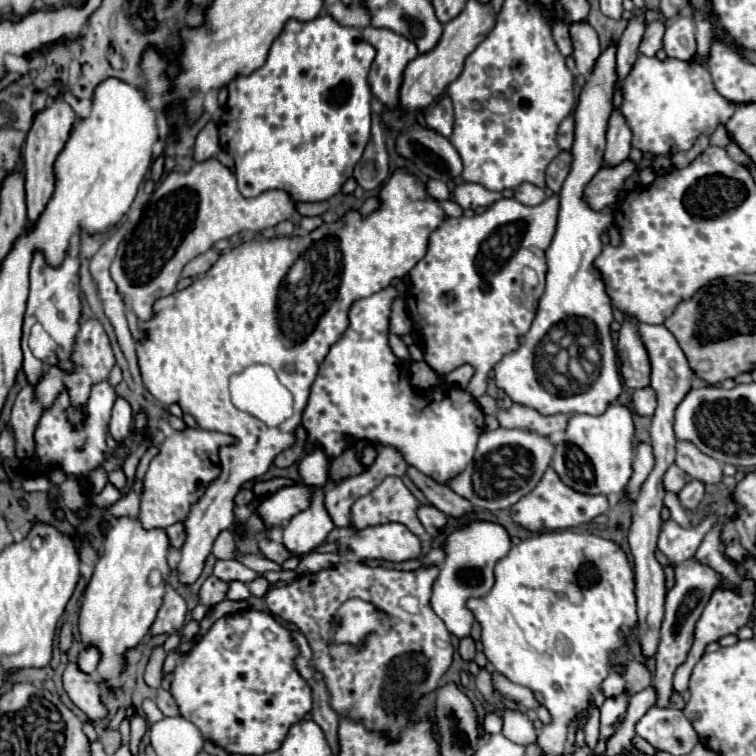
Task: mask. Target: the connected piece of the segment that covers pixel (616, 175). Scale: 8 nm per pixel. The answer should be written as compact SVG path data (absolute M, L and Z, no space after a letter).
M629 158L617 166L603 166L585 188L585 198L589 206L593 210L603 210L605 206L611 206L617 200L617 194L623 182L629 176L633 176L635 170L637 170L637 164Z

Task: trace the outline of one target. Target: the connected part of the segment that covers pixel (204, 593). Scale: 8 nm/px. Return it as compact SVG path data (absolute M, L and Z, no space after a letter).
M209 576L209 578L203 582L201 590L199 590L201 604L205 604L205 606L215 606L215 604L219 604L221 600L227 598L227 590L229 590L229 584L227 584L227 582L219 580L217 576Z

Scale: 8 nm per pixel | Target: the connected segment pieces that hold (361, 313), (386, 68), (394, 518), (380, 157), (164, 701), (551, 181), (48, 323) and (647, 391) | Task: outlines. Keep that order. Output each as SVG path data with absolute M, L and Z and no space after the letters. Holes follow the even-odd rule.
M389 286L377 296L351 304L349 326L319 366L303 410L301 424L307 430L305 452L323 446L327 458L337 458L347 448L347 436L369 440L375 446L399 450L409 466L445 484L473 458L477 438L485 428L483 412L475 398L459 386L441 384L431 390L417 390L411 384L407 366L391 352L387 340L391 306L399 296L397 288Z
M367 26L363 28L363 38L375 46L377 50L377 56L371 64L371 70L369 70L369 86L371 86L371 92L373 96L387 108L397 108L399 106L399 86L401 86L401 80L403 80L403 70L405 66L419 54L417 52L417 46L407 40L405 36L401 34L395 34L387 28L375 28L375 26Z
M387 476L375 490L371 490L371 494L365 494L353 504L353 528L399 522L421 537L425 529L417 518L417 508L417 498L405 488L401 478Z
M375 118L371 128L371 140L363 152L361 162L353 170L353 178L363 190L375 190L385 182L387 176L389 176L389 160L383 138L383 126L379 118Z
M157 690L157 706L159 706L159 710L163 712L163 716L179 716L179 708L177 708L177 704L175 704L175 700L171 698L171 694L169 692L165 692L165 690Z
M561 152L547 168L547 186L553 190L553 192L559 192L569 170L571 170L571 162L573 162L573 156L571 152Z
M41 250L33 252L33 262L31 262L31 290L29 290L29 300L27 300L27 312L25 312L25 322L23 322L23 372L25 378L31 386L35 386L43 374L45 374L45 366L53 364L59 366L65 372L75 372L75 362L71 362L71 354L73 354L73 346L75 346L75 334L79 332L79 318L81 318L81 300L79 300L79 256L71 256L67 254L65 260L59 266L51 266L47 264L45 256ZM33 320L41 322L43 328L55 338L55 342L63 348L59 352L59 356L41 362L37 360L29 346L27 346L27 336L29 330L33 326Z
M641 388L633 392L633 408L639 416L653 416L655 408L657 408L657 400L655 400L655 392L651 388Z

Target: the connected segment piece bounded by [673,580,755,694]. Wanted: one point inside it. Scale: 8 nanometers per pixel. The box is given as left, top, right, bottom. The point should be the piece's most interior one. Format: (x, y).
(726, 612)

